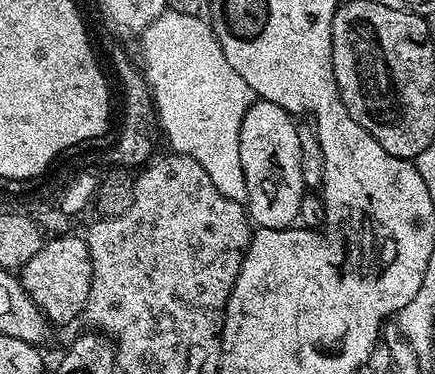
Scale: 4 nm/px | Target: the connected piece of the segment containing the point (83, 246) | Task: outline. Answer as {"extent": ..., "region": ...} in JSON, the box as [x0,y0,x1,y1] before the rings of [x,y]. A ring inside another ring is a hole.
{"extent":[19,232,93,327],"region":[[[70,232],[50,237],[41,245],[39,252],[35,252],[35,256],[31,256],[31,260],[27,260],[27,264],[22,266],[19,271],[19,277],[27,296],[31,296],[31,300],[35,300],[37,307],[43,311],[54,327],[69,326],[76,318],[80,319],[85,313],[87,296],[91,292],[91,272],[93,269],[91,268],[89,243],[84,237],[76,238],[75,234]]]}

